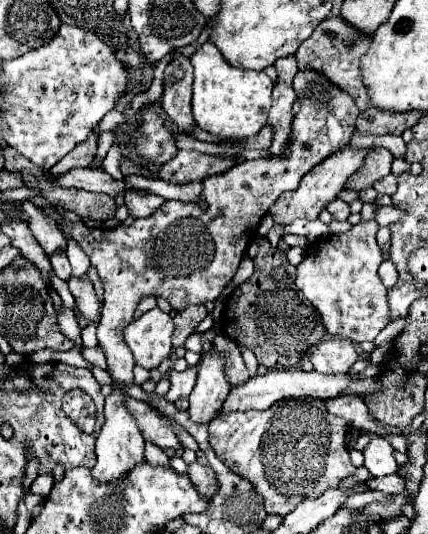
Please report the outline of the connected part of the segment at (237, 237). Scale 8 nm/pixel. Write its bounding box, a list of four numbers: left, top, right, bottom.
[60,71,360,383]

